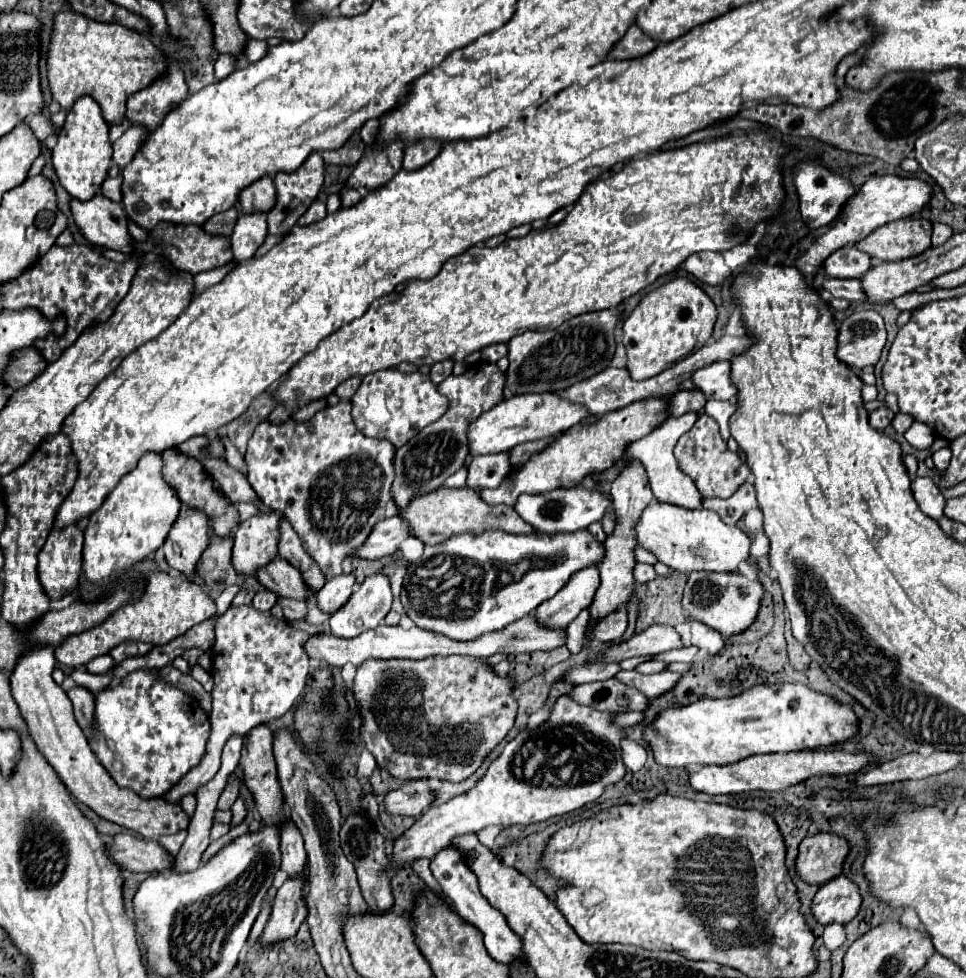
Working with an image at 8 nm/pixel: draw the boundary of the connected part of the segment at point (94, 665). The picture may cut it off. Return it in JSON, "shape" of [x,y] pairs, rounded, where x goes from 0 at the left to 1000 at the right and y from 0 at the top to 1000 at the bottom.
{"shape":[[[104,670],[104,672],[97,672],[91,680],[89,680],[89,686],[91,688],[114,688],[114,684],[118,682],[118,676],[114,670]]]}

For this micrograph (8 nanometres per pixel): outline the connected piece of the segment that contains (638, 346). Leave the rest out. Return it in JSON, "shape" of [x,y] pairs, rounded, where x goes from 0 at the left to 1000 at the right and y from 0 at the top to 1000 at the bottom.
{"shape":[[[700,283],[671,300],[650,322],[644,334],[644,351],[650,363],[648,377],[652,379],[652,385],[658,390],[673,388],[718,361],[737,343],[739,330],[741,314],[737,306],[710,283]]]}

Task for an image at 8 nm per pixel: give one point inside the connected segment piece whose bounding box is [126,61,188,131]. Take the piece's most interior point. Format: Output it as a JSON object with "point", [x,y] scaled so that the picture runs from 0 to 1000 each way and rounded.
{"point":[154,108]}

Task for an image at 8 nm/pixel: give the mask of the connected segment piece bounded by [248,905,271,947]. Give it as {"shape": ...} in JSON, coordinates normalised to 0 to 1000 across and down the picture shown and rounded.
{"shape":[[[276,925],[273,927],[272,930],[270,930],[270,933],[268,934],[267,938],[265,939],[258,959],[257,959],[257,966],[258,968],[261,968],[264,964],[265,964],[265,960],[267,960],[267,958],[271,955],[272,950],[275,947],[275,944],[278,940],[281,934],[281,925]]]}

